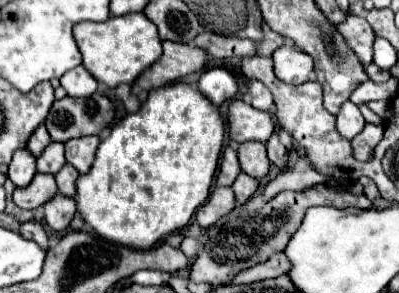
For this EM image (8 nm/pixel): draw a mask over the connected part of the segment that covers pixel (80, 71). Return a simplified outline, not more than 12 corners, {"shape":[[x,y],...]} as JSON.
{"shape":[[83,66],[61,76],[69,96],[89,96],[97,80]]}

